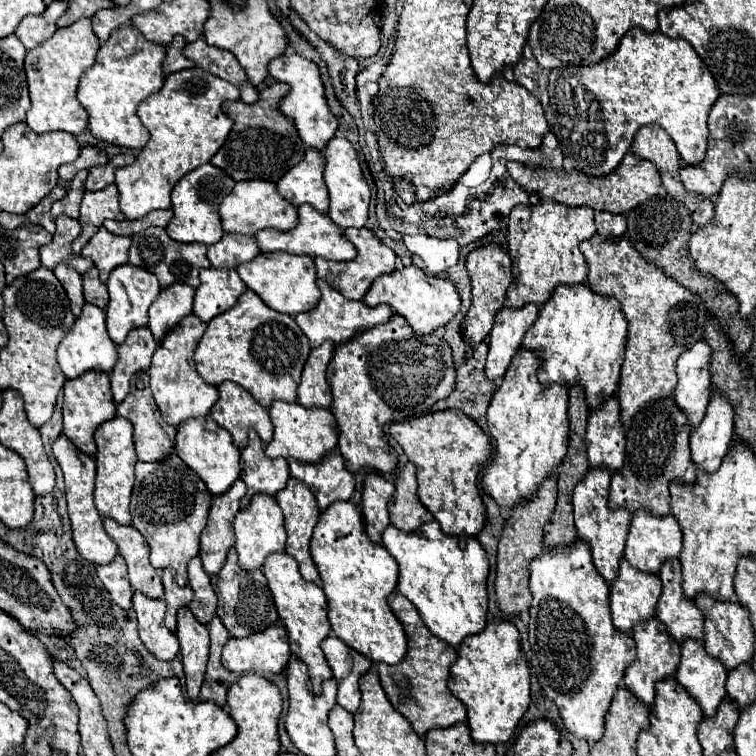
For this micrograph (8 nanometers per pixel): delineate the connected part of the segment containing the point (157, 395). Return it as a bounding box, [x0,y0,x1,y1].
[148,315,218,427]

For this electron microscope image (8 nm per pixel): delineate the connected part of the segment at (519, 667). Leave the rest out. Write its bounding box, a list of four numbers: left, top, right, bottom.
[448,621,530,743]

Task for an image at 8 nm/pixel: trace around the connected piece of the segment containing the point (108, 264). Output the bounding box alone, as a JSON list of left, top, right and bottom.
[82,227,128,283]

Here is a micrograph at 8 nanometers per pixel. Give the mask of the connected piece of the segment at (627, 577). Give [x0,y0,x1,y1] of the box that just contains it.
[610,559,662,635]

